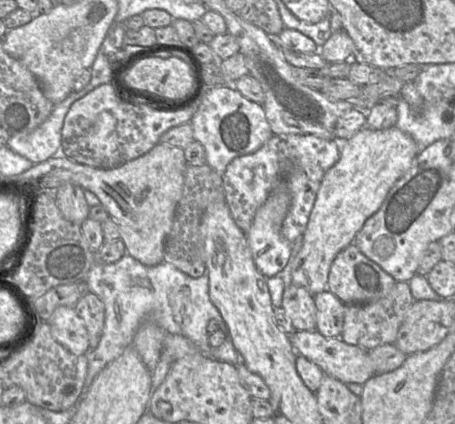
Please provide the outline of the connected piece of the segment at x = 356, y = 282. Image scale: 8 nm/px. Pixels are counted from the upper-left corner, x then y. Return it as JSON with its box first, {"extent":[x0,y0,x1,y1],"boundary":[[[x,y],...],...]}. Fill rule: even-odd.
{"extent":[327,243,395,304],"boundary":[[[351,243],[334,258],[328,274],[327,289],[344,304],[361,304],[385,296],[395,282],[391,275],[368,259],[354,243]]]}

